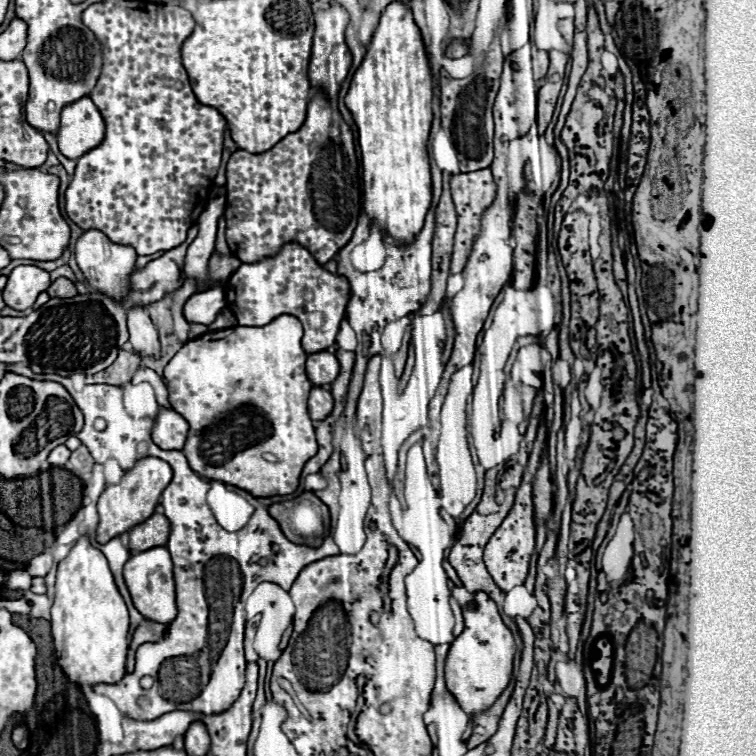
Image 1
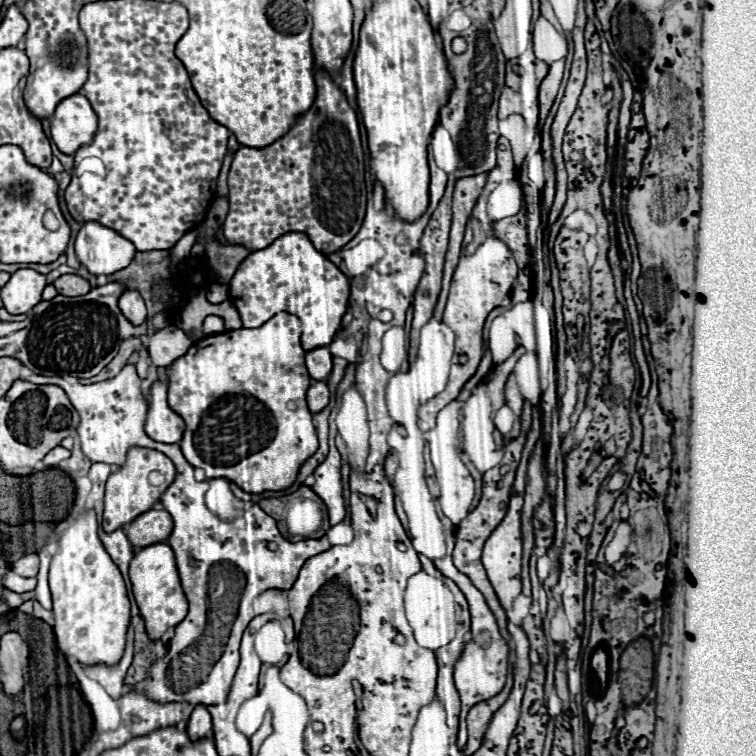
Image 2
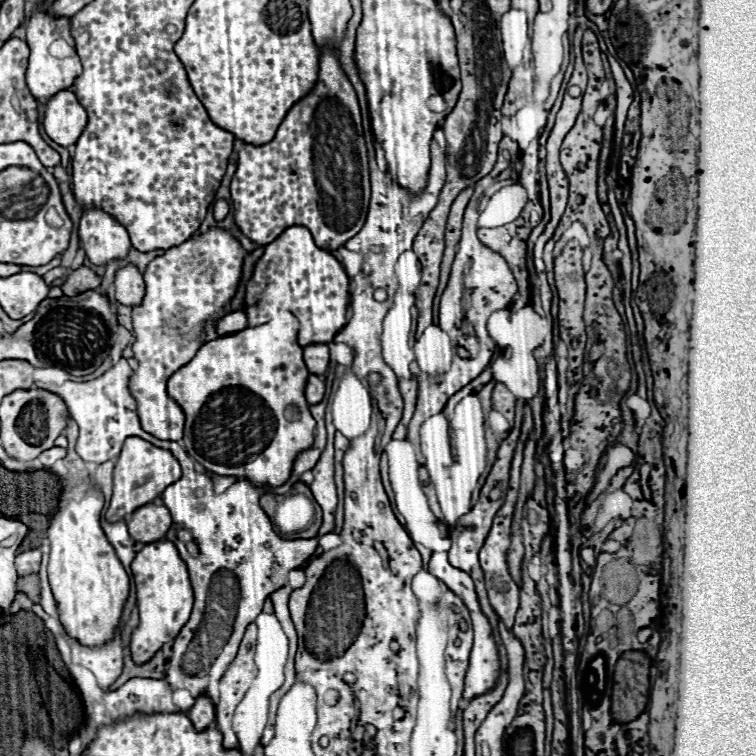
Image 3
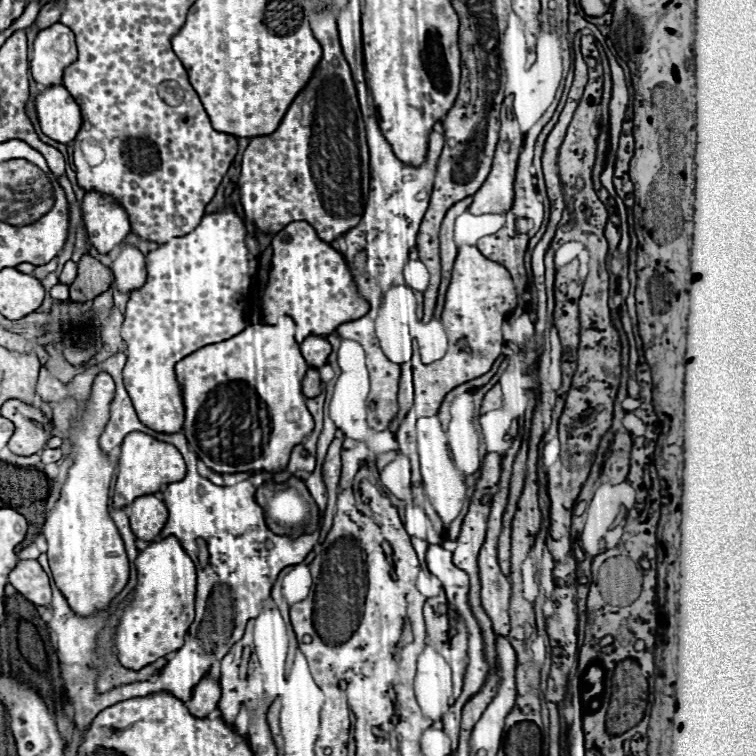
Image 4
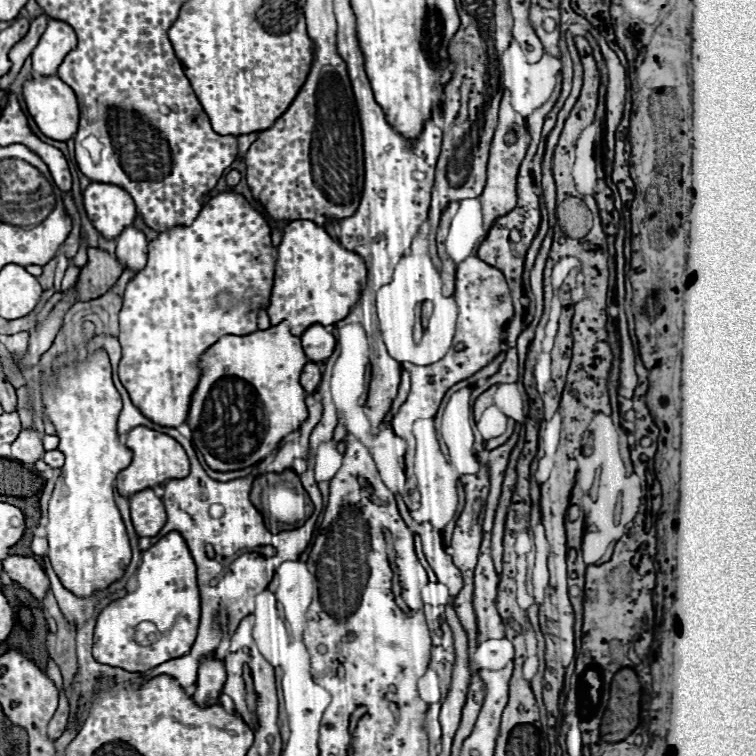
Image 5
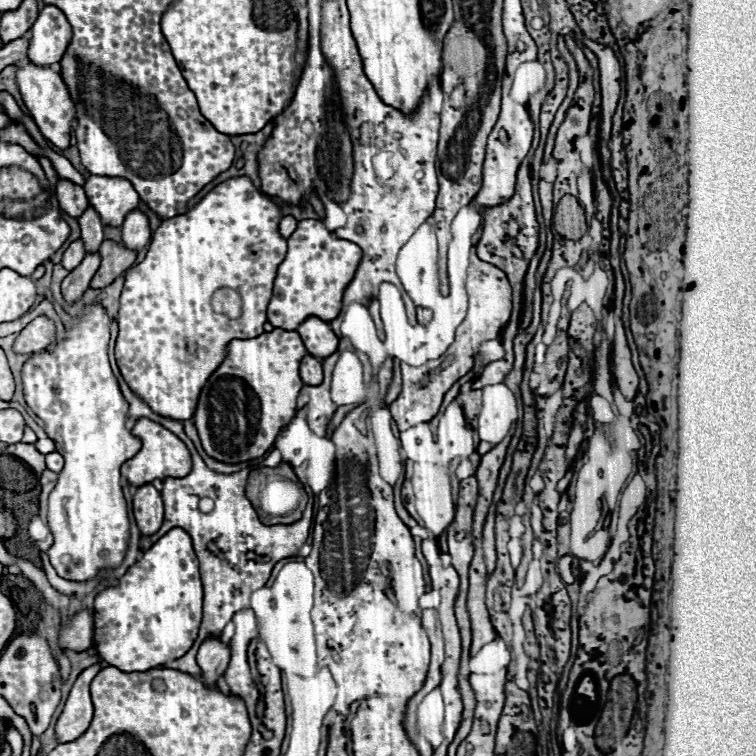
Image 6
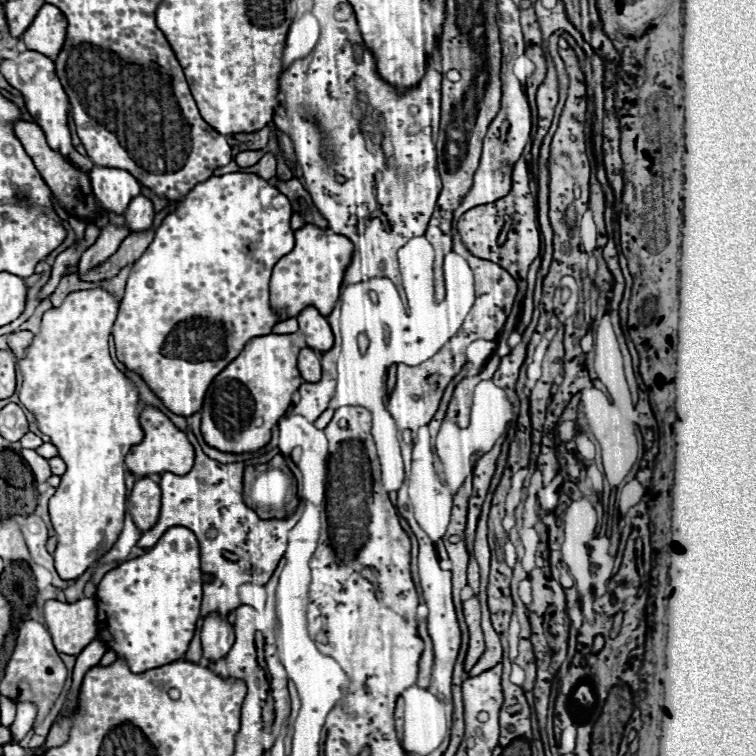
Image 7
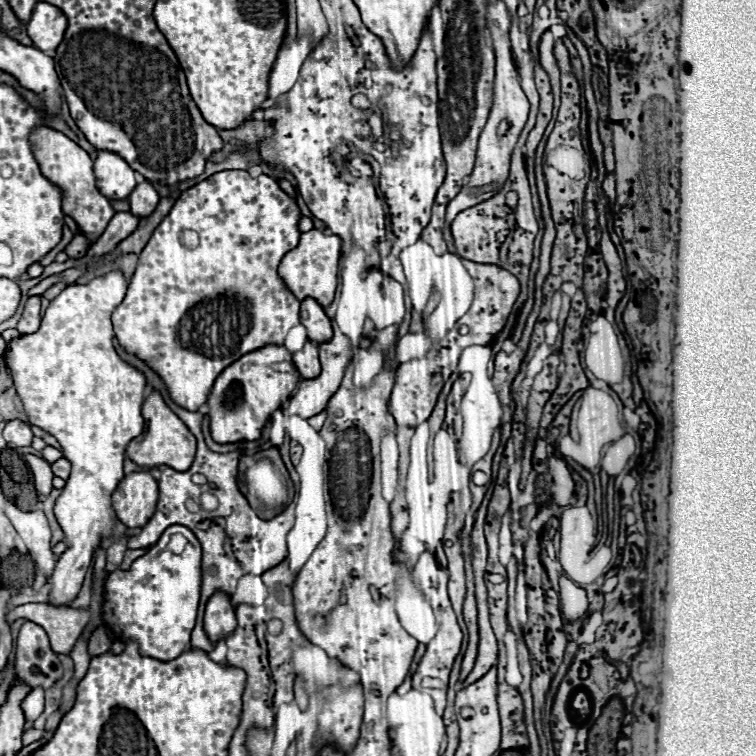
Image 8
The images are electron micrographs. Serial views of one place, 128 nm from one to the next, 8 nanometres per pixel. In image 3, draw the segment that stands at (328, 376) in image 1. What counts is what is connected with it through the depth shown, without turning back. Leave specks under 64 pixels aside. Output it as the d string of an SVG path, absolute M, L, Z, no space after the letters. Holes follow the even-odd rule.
M310 344L304 348L304 362L310 370L310 374L322 376L328 368L330 362L330 354L328 354L328 346L326 344Z

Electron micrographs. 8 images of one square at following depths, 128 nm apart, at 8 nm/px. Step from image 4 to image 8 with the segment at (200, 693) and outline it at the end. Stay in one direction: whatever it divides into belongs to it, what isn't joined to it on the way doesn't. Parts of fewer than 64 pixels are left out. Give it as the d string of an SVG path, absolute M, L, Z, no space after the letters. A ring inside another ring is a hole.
M224 592L212 594L206 604L204 614L204 630L210 640L216 644L222 638L228 638L236 628L236 608L230 602L230 596Z

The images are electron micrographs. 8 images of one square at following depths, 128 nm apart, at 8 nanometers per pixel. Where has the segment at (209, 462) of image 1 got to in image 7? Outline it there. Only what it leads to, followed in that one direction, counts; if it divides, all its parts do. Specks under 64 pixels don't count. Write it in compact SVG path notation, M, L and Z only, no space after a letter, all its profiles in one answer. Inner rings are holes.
M266 334L254 338L244 346L240 356L214 378L202 406L202 436L212 448L218 448L222 452L252 452L270 442L272 428L286 414L288 406L292 404L292 394L304 382L296 368L300 348L292 344L294 336L296 334Z

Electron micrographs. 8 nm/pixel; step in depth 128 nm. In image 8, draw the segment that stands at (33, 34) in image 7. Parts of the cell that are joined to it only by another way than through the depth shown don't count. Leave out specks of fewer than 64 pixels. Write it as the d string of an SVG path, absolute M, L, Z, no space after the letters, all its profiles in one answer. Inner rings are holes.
M38 2L30 22L26 24L26 30L36 48L56 50L66 30L66 16L60 8L48 2Z

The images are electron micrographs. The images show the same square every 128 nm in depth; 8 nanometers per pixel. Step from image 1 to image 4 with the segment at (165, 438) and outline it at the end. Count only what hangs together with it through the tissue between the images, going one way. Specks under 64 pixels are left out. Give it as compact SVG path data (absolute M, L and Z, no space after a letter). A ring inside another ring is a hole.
M224 206L220 212L204 214L200 224L190 234L172 238L166 244L160 244L156 250L150 250L146 254L148 278L142 288L130 292L120 336L126 342L126 356L128 356L124 366L124 386L134 402L140 422L144 422L148 428L166 434L182 430L184 400L174 366L188 354L208 344L222 342L224 338L232 338L248 326L244 312L248 308L244 306L250 292L252 276L258 270L258 256L260 256L258 238L246 230L246 222L236 214L232 206Z

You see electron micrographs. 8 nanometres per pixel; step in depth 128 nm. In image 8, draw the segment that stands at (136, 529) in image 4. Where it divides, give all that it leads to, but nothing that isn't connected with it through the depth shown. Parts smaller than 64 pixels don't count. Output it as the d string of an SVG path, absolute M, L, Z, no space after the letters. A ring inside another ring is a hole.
M132 472L122 478L112 494L112 508L122 524L140 528L154 514L158 502L158 482L150 472Z

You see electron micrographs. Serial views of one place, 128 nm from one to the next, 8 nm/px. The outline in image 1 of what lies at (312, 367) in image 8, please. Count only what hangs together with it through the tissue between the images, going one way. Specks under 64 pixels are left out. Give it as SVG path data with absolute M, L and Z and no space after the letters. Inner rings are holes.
M314 386L310 390L308 412L310 412L312 420L324 420L332 412L332 406L334 406L334 398L328 390L324 390L320 386Z

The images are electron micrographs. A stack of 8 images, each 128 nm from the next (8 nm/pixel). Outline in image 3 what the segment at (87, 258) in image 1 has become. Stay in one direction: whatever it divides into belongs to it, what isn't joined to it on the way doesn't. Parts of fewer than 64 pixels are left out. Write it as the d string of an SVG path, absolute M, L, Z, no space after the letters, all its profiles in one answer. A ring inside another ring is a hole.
M88 208L80 220L80 242L92 264L108 264L116 258L126 258L130 238L126 228L108 212Z

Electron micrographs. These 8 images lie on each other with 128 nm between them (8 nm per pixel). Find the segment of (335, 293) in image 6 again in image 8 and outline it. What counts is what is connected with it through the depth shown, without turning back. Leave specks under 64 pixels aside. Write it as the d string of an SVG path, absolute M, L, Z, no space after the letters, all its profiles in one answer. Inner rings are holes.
M310 230L300 236L300 244L290 250L280 262L280 276L284 284L292 290L298 300L316 298L322 306L328 306L334 300L336 292L336 272L338 272L338 258L340 258L342 240L338 236L328 236L320 230Z

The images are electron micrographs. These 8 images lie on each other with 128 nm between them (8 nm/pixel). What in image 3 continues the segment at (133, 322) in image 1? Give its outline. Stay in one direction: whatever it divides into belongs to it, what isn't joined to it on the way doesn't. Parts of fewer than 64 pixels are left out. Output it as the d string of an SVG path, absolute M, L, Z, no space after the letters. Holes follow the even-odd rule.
M126 264L116 272L114 280L116 300L126 306L138 306L144 298L144 280L142 272L134 264Z

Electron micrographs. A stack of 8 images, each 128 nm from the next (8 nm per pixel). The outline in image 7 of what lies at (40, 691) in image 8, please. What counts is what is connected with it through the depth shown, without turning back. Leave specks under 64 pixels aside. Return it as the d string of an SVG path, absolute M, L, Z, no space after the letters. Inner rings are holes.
M18 702L16 704L16 720L12 722L12 736L16 742L20 742L28 730L32 730L32 724L36 720L36 706L32 702Z

